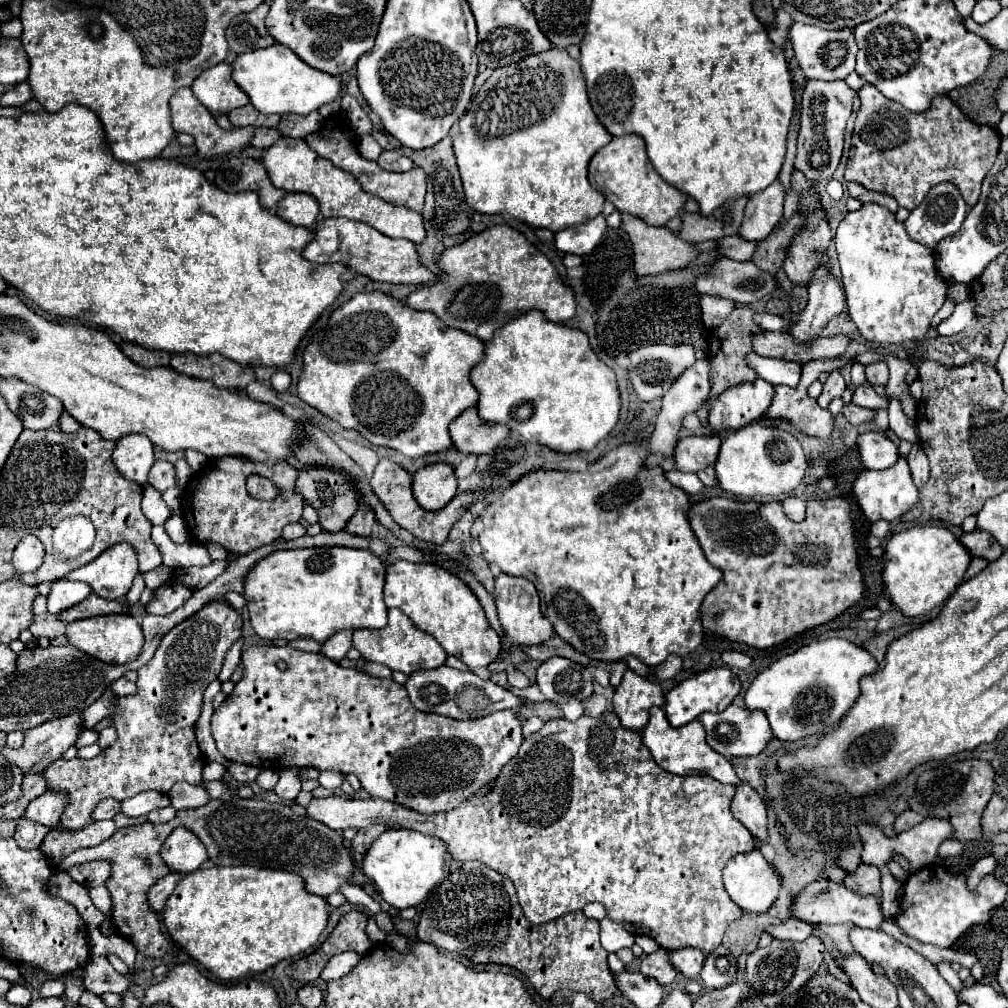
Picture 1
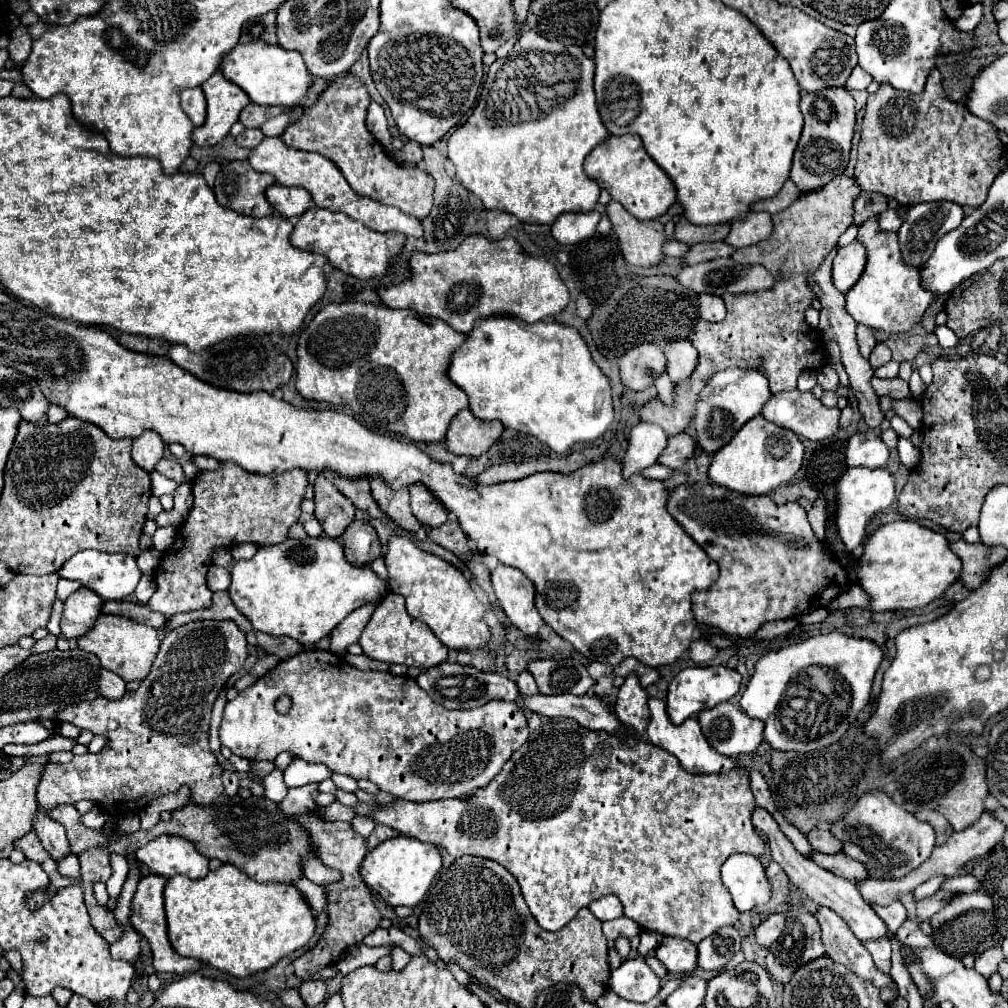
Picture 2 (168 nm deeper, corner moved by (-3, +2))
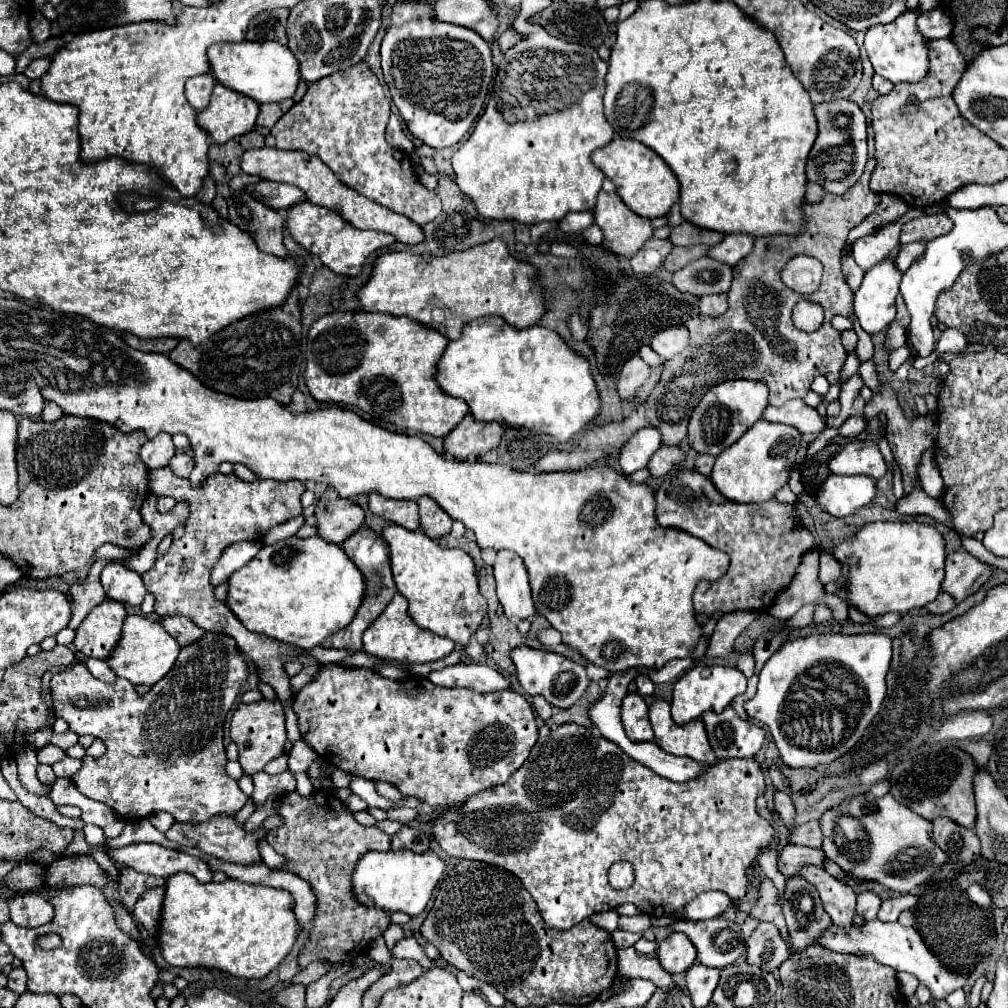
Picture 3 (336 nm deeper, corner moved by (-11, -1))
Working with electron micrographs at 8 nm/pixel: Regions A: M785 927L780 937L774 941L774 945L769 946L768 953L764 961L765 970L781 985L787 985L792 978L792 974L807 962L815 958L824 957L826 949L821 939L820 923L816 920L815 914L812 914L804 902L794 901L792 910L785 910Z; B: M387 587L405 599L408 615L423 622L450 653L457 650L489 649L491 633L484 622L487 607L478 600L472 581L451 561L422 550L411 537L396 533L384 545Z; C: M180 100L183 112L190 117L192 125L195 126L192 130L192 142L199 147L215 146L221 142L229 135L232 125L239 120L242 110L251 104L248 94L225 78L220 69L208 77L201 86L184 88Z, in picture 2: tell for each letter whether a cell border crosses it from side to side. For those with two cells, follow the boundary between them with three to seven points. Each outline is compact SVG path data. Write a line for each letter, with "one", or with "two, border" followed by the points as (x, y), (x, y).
A: one
B: one
C: two, border (201, 86), (205, 98), (206, 113), (203, 122), (195, 127)

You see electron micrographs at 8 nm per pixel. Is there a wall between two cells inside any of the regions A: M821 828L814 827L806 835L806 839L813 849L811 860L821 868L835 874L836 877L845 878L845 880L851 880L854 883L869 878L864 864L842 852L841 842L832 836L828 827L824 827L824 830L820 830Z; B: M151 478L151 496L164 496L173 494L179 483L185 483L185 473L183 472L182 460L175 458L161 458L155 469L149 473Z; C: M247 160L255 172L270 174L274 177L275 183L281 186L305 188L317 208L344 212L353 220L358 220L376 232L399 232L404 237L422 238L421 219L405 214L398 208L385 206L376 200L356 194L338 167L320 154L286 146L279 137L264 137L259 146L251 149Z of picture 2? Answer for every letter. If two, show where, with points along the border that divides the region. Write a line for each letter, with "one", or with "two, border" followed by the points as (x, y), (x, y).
A: two, border (813, 850), (816, 849), (824, 853), (841, 852)
B: two, border (154, 469), (166, 477), (178, 483)
C: one

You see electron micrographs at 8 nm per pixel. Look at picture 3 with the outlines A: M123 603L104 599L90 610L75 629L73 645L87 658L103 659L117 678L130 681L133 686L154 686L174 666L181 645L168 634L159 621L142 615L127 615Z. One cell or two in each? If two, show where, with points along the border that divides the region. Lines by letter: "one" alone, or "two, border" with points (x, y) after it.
A: two, border (127, 615), (122, 621), (119, 639), (105, 659)

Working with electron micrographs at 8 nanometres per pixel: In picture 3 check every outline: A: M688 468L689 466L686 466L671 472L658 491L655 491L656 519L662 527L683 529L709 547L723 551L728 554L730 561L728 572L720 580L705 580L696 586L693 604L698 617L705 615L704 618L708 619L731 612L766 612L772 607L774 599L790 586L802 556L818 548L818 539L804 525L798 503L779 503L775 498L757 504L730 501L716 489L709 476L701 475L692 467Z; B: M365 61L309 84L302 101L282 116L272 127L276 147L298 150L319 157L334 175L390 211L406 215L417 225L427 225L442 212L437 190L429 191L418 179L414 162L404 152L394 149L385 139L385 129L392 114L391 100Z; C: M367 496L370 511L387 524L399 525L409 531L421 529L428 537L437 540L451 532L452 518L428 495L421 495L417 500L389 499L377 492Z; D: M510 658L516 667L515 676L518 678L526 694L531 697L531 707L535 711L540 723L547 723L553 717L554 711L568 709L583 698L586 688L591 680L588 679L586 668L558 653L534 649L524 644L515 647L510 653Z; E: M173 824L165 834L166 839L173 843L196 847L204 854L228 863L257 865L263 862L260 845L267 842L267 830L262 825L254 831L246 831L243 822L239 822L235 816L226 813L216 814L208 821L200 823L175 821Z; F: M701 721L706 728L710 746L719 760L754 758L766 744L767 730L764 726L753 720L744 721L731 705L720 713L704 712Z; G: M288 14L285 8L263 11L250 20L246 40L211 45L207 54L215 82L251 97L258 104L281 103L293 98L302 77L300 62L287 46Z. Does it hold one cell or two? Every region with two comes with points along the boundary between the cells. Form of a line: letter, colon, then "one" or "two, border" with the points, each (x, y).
A: one
B: one
C: two, border (417, 500), (418, 514), (420, 528)
D: two, border (533, 698), (540, 694), (555, 709)
E: one
F: one
G: two, border (246, 40), (274, 41), (286, 46)

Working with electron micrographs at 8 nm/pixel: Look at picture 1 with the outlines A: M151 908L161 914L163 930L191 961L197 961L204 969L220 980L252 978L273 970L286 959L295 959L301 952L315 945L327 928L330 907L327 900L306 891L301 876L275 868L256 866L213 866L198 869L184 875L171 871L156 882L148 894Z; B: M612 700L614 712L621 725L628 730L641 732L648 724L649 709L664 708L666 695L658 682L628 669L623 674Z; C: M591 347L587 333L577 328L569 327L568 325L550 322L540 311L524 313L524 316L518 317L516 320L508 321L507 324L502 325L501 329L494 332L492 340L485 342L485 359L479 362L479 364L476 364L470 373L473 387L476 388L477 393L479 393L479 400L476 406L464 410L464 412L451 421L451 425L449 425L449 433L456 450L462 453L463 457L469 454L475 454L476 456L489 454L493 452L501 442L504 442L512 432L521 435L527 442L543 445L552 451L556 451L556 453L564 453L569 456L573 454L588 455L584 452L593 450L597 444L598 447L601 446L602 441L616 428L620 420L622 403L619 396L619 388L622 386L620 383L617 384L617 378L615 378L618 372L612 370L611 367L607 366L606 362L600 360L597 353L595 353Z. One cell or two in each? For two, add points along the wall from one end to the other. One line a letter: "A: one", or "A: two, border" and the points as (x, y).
A: two, border (184, 875), (166, 899), (161, 913)
B: one
C: two, border (476, 406), (478, 415), (482, 419), (504, 423), (512, 431)

